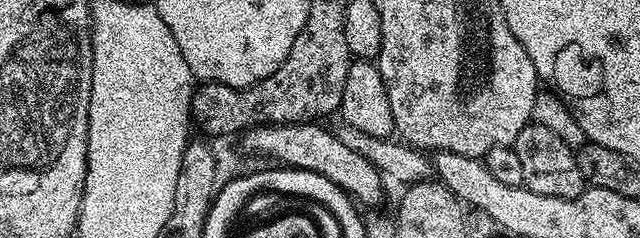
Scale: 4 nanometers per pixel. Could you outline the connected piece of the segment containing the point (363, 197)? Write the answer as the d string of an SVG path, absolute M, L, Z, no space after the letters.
M302 122L299 124L259 124L256 128L248 128L240 133L241 148L245 152L254 152L257 156L266 156L269 162L276 162L286 168L302 168L307 171L314 171L315 174L325 175L333 183L337 183L349 196L355 198L358 205L377 204L381 200L381 183L383 177L377 167L363 154L355 154L351 146L343 146L343 142L332 131L330 133L317 122Z

